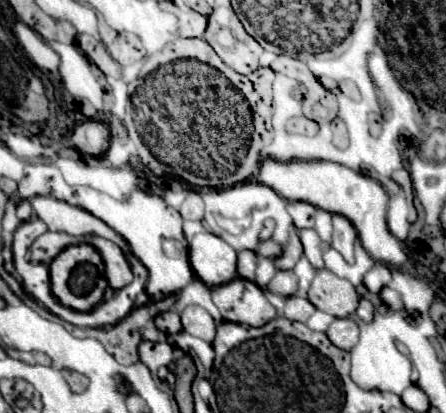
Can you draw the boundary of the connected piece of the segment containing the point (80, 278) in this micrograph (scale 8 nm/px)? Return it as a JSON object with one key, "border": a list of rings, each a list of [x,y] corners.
{"border":[[[75,244],[59,252],[59,256],[55,256],[55,260],[49,264],[49,272],[51,272],[51,290],[55,298],[61,300],[61,304],[81,312],[87,312],[93,306],[97,306],[107,288],[103,260],[97,248],[91,244]]]}

